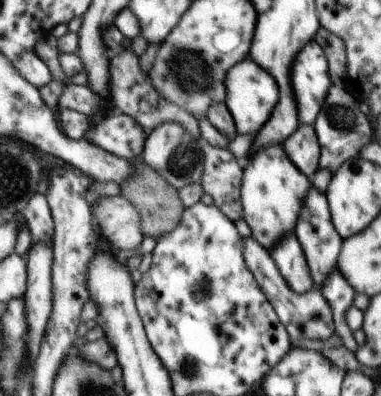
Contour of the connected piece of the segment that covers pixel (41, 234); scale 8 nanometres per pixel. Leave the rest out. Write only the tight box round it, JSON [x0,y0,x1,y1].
[22,192,55,243]

